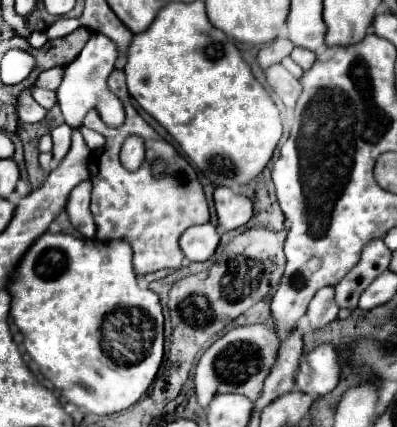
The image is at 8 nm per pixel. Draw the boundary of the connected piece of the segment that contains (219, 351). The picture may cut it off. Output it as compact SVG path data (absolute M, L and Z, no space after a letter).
M253 324L229 330L225 336L215 340L197 362L195 368L197 402L203 408L207 408L211 398L223 392L243 394L251 400L257 400L263 390L263 382L275 364L277 350L279 350L279 336L275 336L271 324Z

